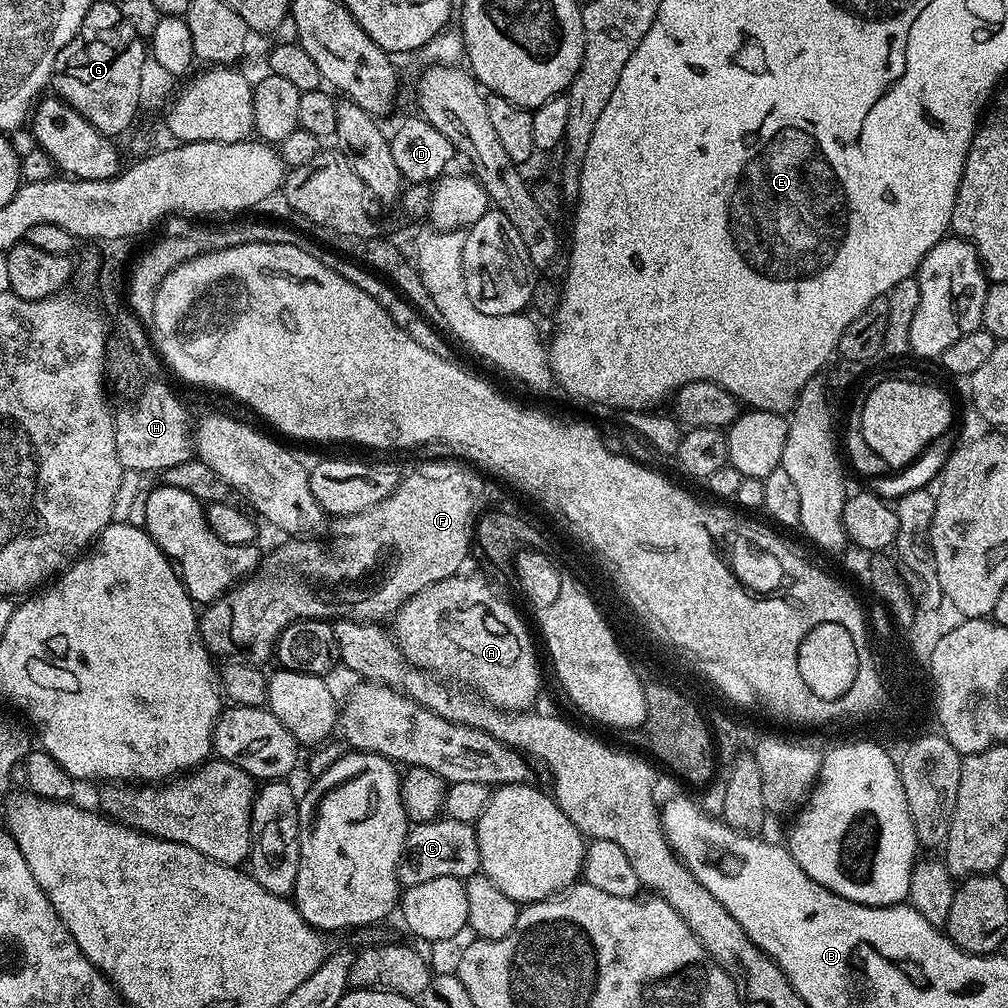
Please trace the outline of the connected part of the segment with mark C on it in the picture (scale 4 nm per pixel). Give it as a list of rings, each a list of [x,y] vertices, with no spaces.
[[[437,818],[425,824],[412,824],[396,867],[396,879],[404,888],[430,882],[430,878],[467,880],[480,872],[476,829],[466,821]]]

